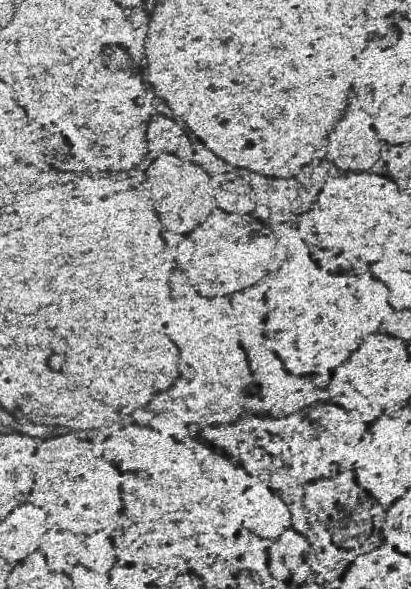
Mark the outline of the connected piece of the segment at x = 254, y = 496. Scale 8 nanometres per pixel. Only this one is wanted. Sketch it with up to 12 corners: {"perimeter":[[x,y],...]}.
{"perimeter":[[266,485],[240,497],[242,525],[274,539],[290,519],[288,505]]}

